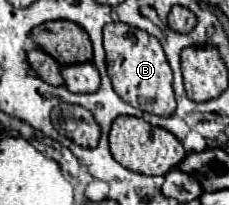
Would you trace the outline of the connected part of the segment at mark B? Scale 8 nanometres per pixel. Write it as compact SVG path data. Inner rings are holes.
M107 23L103 27L103 45L113 89L123 101L161 117L175 113L177 103L173 93L173 73L157 37L151 37L147 31L135 29L131 25Z

